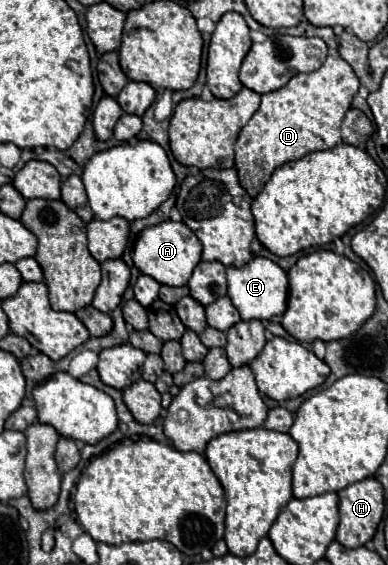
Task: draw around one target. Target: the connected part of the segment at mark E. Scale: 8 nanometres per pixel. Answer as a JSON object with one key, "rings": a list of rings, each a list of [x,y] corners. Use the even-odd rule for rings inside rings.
{"rings":[[[252,258],[242,268],[228,268],[228,298],[240,312],[242,320],[272,320],[282,316],[288,300],[288,278],[286,272],[268,258]]]}

